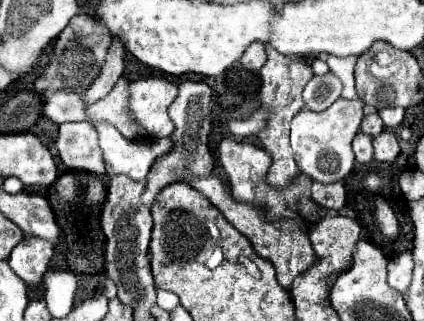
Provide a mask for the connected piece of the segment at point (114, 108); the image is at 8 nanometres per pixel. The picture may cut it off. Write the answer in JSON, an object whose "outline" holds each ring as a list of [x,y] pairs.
{"outline":[[[120,78],[108,96],[104,96],[102,100],[86,108],[86,120],[90,124],[108,122],[116,126],[118,132],[128,140],[136,140],[136,136],[144,136],[144,130],[140,130],[140,126],[136,126],[136,122],[128,118],[128,80],[126,78]]]}

